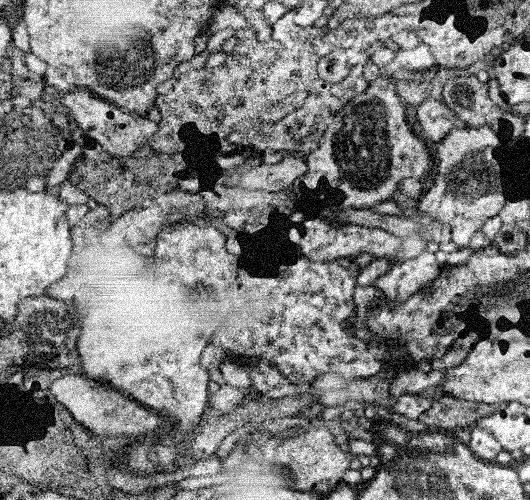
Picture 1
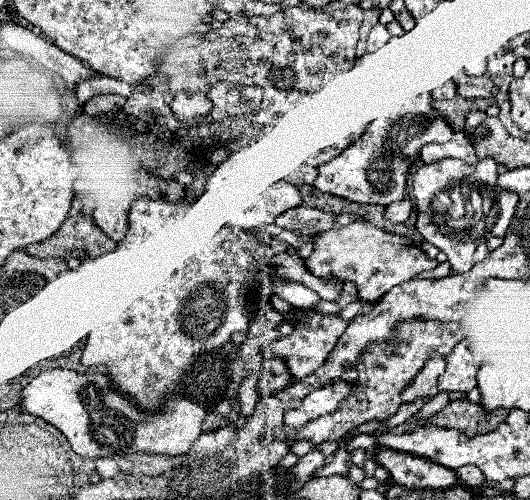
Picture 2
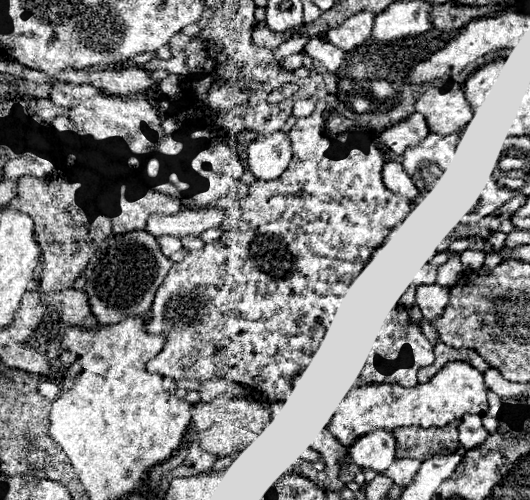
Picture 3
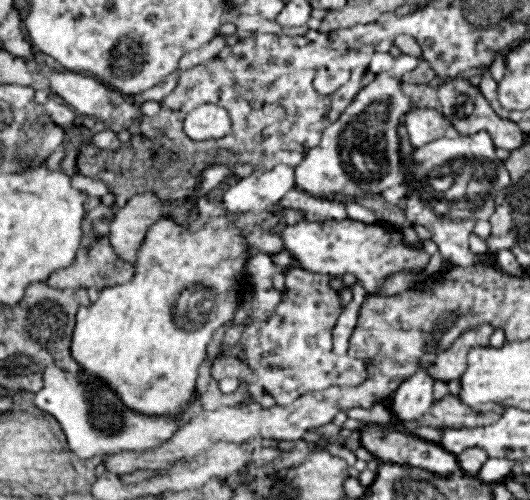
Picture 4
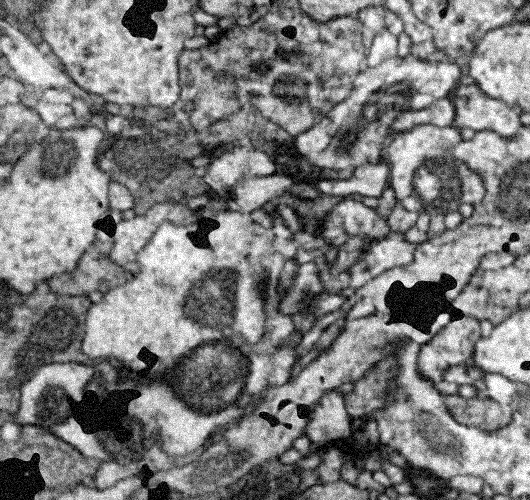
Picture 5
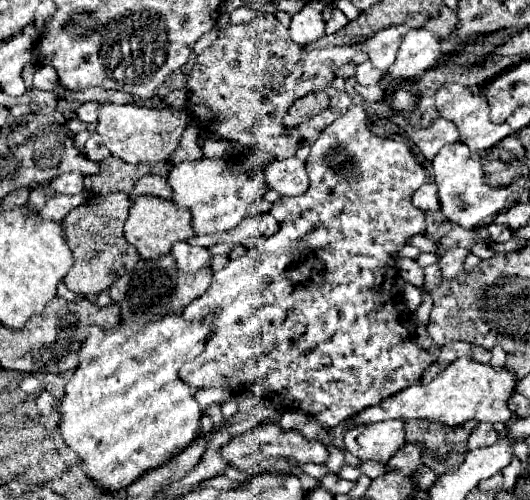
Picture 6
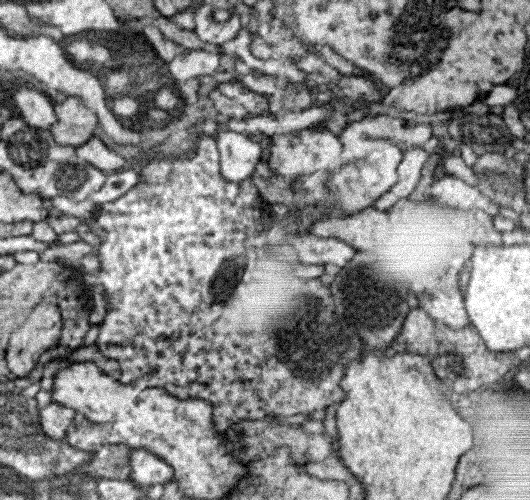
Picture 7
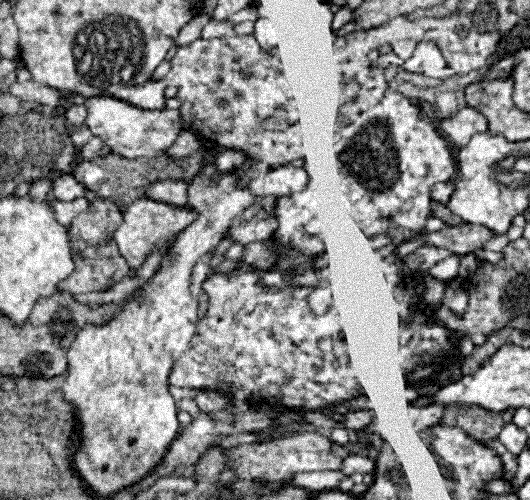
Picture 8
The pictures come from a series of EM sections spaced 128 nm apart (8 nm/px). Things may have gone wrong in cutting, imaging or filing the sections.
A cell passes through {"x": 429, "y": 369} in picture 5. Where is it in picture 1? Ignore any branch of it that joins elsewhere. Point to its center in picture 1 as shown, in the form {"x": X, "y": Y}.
{"x": 410, "y": 405}

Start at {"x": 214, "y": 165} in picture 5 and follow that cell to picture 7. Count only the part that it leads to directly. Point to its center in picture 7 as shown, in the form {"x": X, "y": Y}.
{"x": 238, "y": 156}

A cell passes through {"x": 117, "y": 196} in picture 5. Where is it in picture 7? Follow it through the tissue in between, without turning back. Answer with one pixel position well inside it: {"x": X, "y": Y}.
{"x": 448, "y": 192}

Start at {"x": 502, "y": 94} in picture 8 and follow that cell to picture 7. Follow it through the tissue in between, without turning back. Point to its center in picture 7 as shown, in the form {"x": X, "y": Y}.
{"x": 75, "y": 126}

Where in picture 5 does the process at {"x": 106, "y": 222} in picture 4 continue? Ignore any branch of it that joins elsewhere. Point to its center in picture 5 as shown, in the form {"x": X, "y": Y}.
{"x": 97, "y": 272}

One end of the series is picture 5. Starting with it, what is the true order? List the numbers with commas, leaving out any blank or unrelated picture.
5, 2, 4, 1, 8, 6, 3, 7

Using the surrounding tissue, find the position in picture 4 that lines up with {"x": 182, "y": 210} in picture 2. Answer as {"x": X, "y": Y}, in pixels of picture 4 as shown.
{"x": 191, "y": 225}

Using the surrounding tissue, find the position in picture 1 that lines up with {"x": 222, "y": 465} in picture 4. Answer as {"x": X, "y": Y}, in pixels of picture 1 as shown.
{"x": 230, "y": 456}

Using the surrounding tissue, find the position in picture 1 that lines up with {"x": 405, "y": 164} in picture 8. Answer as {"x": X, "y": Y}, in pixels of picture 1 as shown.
{"x": 387, "y": 161}

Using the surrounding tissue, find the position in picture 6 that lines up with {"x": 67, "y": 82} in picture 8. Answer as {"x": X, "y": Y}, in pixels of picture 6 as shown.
{"x": 93, "y": 76}

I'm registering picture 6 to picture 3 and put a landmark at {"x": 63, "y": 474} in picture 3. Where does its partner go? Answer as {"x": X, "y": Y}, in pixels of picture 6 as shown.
{"x": 61, "y": 475}

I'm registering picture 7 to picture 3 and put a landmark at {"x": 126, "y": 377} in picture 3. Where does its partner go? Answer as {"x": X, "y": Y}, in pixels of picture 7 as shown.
{"x": 369, "y": 401}

